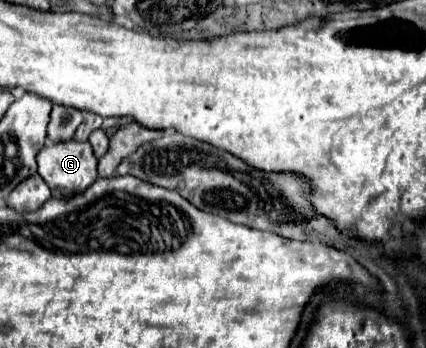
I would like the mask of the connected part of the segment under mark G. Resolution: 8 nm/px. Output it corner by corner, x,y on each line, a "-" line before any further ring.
64,141
48,143
36,155
38,175
48,183
52,191
82,193
98,179
96,157
88,143

